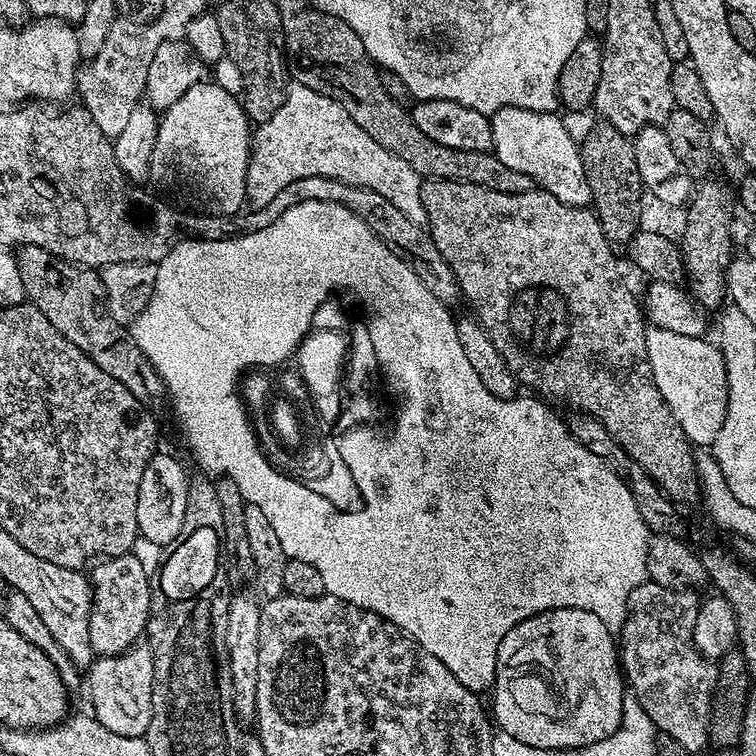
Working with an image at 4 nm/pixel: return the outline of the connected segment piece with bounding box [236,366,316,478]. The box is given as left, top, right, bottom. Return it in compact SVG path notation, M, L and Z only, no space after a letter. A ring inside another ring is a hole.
M248 366L246 374L244 374L244 380L240 384L240 392L238 392L238 406L242 410L242 416L246 420L246 426L252 434L252 440L254 440L254 446L256 446L256 452L258 456L262 458L262 462L268 466L268 470L274 474L274 470L280 474L280 476L286 476L288 478L288 458L300 458L300 452L306 450L304 442L308 438L316 438L316 420L312 418L312 398L310 398L310 392L308 392L308 386L306 382L302 380L304 376L298 372L298 370L256 370L256 366ZM272 378L278 378L282 382L282 386L286 388L286 392L290 394L290 400L294 402L296 410L298 410L298 418L296 418L296 428L298 428L298 450L288 456L276 442L274 438L270 436L268 428L266 428L266 420L264 420L264 394L266 394L266 382L270 382Z

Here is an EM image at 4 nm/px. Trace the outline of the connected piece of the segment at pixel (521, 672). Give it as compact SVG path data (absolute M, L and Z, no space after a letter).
M547 608L544 612L534 614L522 622L512 625L512 629L504 638L497 650L497 672L492 696L490 712L494 724L499 731L510 734L510 738L518 738L518 742L526 742L526 746L535 748L585 748L594 742L604 740L619 730L624 713L624 697L626 695L626 677L622 671L622 657L618 651L618 640L613 629L602 622L590 610L577 608Z

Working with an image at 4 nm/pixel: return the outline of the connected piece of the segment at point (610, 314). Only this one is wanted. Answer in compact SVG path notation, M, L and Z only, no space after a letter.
M425 179L420 186L422 194L422 206L426 206L426 225L428 233L432 235L434 246L438 246L438 254L446 258L450 270L454 270L456 285L460 287L460 295L473 308L475 319L480 321L480 325L487 332L489 338L498 346L502 358L510 366L510 370L516 375L517 381L528 388L533 388L536 392L541 392L544 396L549 396L552 400L561 400L564 404L569 404L569 409L577 412L590 414L610 434L619 442L626 454L654 478L654 482L660 491L673 502L680 500L692 500L701 495L700 477L696 474L696 457L694 446L686 438L682 426L678 426L678 418L670 414L670 406L666 406L666 398L658 390L654 382L654 374L650 370L648 361L648 351L646 350L646 316L642 311L642 304L639 299L632 297L630 289L624 285L624 280L620 277L620 268L616 265L614 245L603 233L599 218L591 207L575 208L566 206L566 202L558 202L554 194L543 190L533 190L526 194L502 194L498 190L486 190L486 186L474 186L470 182L458 182L457 180L433 180Z

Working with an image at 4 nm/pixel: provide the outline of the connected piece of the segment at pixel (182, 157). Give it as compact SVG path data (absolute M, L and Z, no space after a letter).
M201 82L190 86L178 102L163 109L152 158L159 163L161 160L170 171L193 184L212 203L213 213L237 215L247 201L246 172L251 133L252 123L241 99L214 82Z

